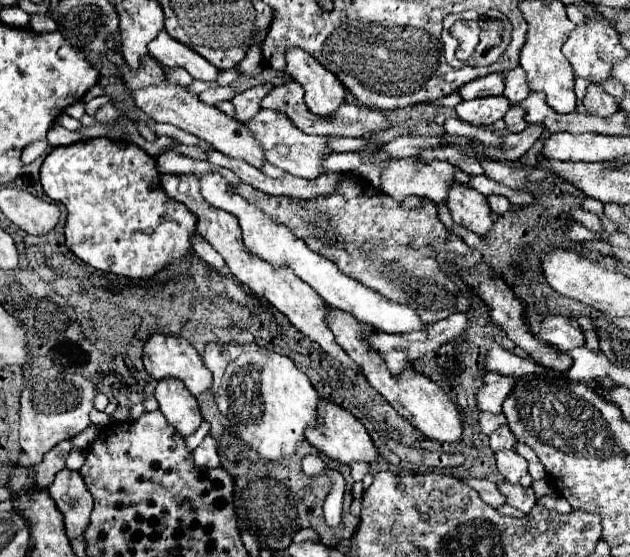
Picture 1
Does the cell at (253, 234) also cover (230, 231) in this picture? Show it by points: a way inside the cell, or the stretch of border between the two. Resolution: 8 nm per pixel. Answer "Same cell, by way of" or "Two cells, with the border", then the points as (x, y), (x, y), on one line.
Two cells, with the border (199, 187), (201, 197), (210, 206), (225, 210), (238, 219), (243, 232), (244, 244), (252, 254), (269, 262), (274, 268), (289, 268), (293, 272)

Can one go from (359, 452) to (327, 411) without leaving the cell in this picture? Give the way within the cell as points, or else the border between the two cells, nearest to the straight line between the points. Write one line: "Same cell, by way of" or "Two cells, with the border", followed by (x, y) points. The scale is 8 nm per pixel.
Same cell, by way of (348, 428)

